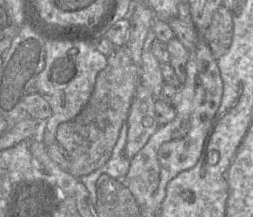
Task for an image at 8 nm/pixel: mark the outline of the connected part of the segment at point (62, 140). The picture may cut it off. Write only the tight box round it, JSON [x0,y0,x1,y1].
[56,46,140,178]

